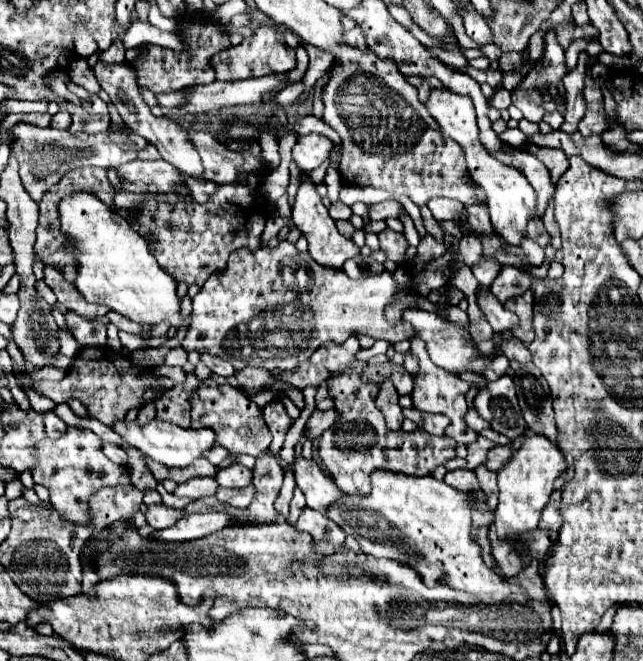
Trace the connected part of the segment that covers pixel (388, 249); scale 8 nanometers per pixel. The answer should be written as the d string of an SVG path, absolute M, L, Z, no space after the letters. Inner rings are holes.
M385 229L385 231L379 233L379 241L381 241L381 249L387 253L387 259L397 261L397 265L403 265L403 263L407 261L405 251L407 251L409 245L407 245L403 233ZM381 235L383 235L383 237L381 237Z

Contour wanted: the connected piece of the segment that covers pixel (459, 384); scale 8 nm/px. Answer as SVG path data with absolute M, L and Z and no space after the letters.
M417 339L411 341L411 355L419 361L419 371L417 371L417 375L413 377L413 381L415 381L413 395L411 395L413 405L415 405L419 411L425 411L425 413L441 413L441 415L449 417L449 419L451 419L451 425L447 427L445 435L449 435L451 439L455 439L457 443L463 443L463 445L473 443L473 441L477 439L477 433L471 431L471 429L465 425L465 421L463 421L463 417L465 417L465 413L467 413L465 393L469 391L471 385L469 385L467 381L463 381L459 375L449 373L449 371L437 367L437 365L429 359L429 355L427 355L423 343L419 343L419 345L415 345L415 343L417 343Z

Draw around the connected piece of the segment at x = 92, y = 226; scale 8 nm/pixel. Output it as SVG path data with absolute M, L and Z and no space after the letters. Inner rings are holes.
M89 191L63 197L59 201L59 211L61 231L75 245L73 253L79 263L75 287L89 303L107 305L119 315L143 325L169 321L175 329L189 327L191 317L181 315L177 283L173 283L173 277L151 255L149 243L141 239L141 235L135 235L127 219L113 213Z

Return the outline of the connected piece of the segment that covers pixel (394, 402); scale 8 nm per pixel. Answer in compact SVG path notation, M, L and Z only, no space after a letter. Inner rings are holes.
M381 383L379 395L377 395L377 407L385 415L389 429L401 429L403 423L403 409L399 405L399 395L393 383Z

